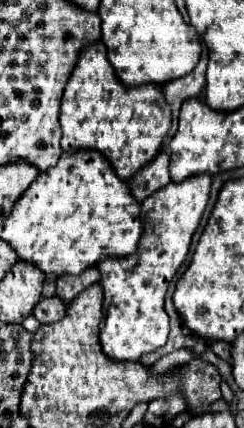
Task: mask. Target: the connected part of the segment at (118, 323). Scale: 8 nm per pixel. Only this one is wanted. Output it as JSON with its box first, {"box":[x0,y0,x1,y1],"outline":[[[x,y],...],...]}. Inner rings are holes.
{"box":[98,175,210,361],"outline":[[[198,175],[190,177],[188,181],[182,181],[180,185],[168,183],[164,189],[156,191],[150,195],[146,201],[142,201],[142,237],[138,241],[138,249],[132,257],[106,257],[100,261],[98,271],[100,271],[100,285],[104,291],[104,327],[100,329],[100,345],[106,357],[112,361],[138,361],[144,353],[156,351],[164,347],[168,339],[168,315],[164,311],[164,297],[168,283],[174,279],[176,271],[184,263],[192,235],[202,219],[202,213],[208,203],[208,193],[210,193],[210,175]]]}

